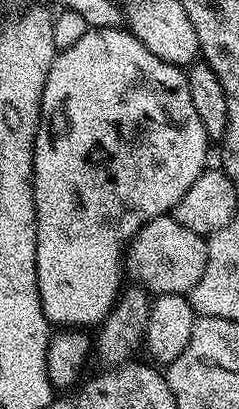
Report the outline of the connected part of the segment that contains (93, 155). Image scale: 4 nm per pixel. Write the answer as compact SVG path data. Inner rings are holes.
M115 26L114 28L98 28L97 30L88 28L78 40L78 44L74 44L70 48L59 51L56 59L50 64L50 72L46 76L46 88L42 92L42 104L40 105L40 126L36 130L36 139L32 145L32 195L34 196L34 208L36 209L36 271L38 272L38 292L40 293L40 303L44 309L49 323L56 328L92 328L99 327L107 315L111 312L116 303L122 287L126 282L125 271L125 253L132 238L139 232L141 228L148 222L154 220L155 217L162 217L169 212L175 211L176 206L182 200L182 196L186 196L190 184L194 184L194 180L198 180L198 176L209 165L208 162L208 146L210 140L206 136L206 128L202 126L202 119L198 116L197 109L194 108L194 96L190 96L190 84L188 83L188 75L181 67L174 64L166 64L166 60L160 60L158 56L154 56L154 52L150 52L150 48L146 48L146 44L142 44L142 40L138 40L132 34L131 30Z

